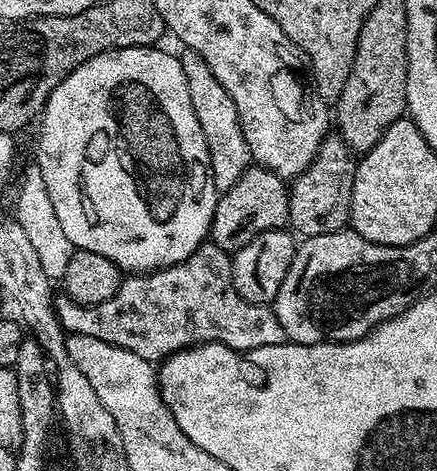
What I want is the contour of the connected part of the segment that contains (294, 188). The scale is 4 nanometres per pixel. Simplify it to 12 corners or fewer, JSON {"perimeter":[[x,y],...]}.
{"perimeter":[[323,139],[289,186],[287,216],[312,238],[350,223],[356,165]]}

